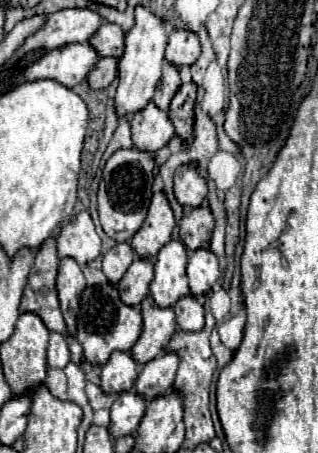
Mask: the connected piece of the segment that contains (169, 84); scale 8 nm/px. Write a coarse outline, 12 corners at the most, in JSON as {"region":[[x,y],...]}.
{"region":[[165,62],[153,102],[167,110],[181,86],[179,68]]}

